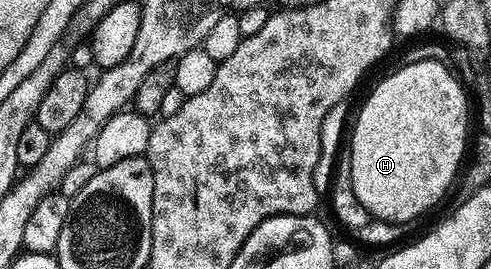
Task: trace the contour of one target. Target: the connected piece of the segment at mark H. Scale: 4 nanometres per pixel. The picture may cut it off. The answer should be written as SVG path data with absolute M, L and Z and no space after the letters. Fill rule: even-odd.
M412 61L382 78L356 117L350 146L354 195L377 221L411 223L415 217L430 212L447 195L452 180L454 185L461 172L469 145L468 97L455 75L440 61Z

